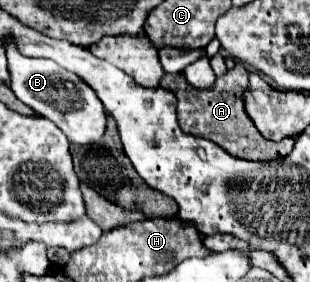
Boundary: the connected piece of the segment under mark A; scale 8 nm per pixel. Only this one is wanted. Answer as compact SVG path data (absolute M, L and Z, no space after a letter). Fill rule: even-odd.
M237 64L233 70L227 72L227 76L217 78L215 84L205 90L193 88L183 74L165 74L161 86L177 94L179 100L177 116L183 132L215 142L235 158L243 158L243 160L285 158L293 150L293 138L285 138L283 142L267 142L267 138L259 134L259 130L243 110L243 94L247 90L247 78L249 78L249 70Z

